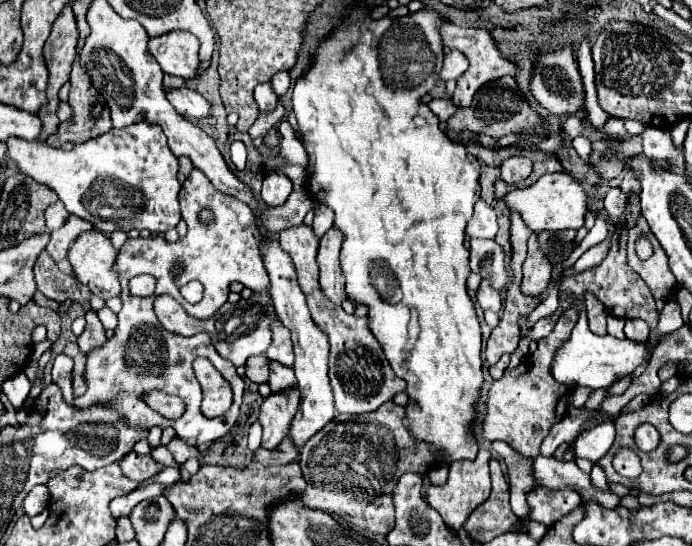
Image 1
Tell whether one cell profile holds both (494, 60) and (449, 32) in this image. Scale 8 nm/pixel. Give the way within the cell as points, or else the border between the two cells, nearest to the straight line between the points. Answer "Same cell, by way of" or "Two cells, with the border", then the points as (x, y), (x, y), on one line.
Same cell, by way of (478, 59)

